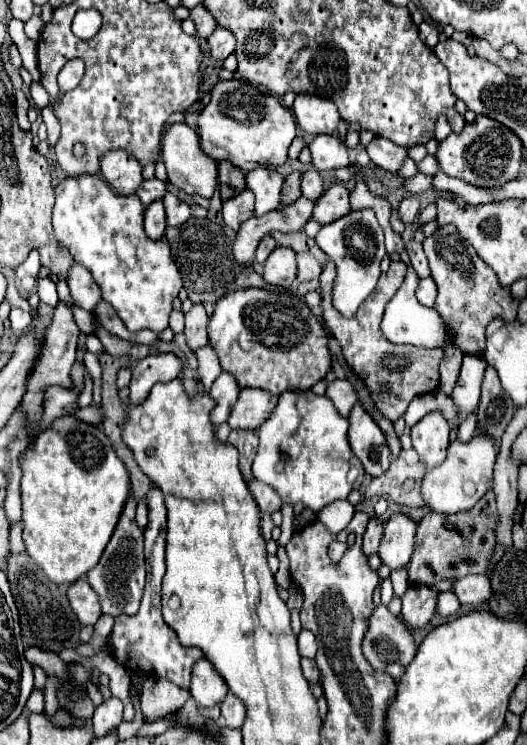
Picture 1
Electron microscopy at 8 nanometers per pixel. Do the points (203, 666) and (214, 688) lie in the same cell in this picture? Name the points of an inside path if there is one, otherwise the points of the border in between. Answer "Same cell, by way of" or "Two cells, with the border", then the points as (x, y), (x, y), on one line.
Same cell, by way of (210, 677)

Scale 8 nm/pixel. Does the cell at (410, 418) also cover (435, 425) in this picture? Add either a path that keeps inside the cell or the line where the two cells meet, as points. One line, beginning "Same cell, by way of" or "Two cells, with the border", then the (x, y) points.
Two cells, with the border (410, 428), (417, 425), (423, 417), (434, 412), (439, 412), (451, 423)

